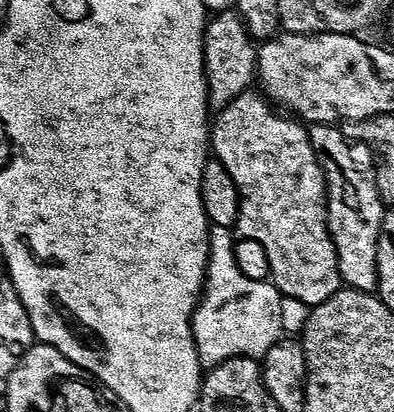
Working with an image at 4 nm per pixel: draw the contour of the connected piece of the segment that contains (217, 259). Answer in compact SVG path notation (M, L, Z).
M210 224L209 262L205 268L205 284L193 312L193 338L202 366L212 367L232 357L260 359L271 351L283 332L280 325L282 294L272 280L248 277L237 262L233 250L234 234L227 226Z

